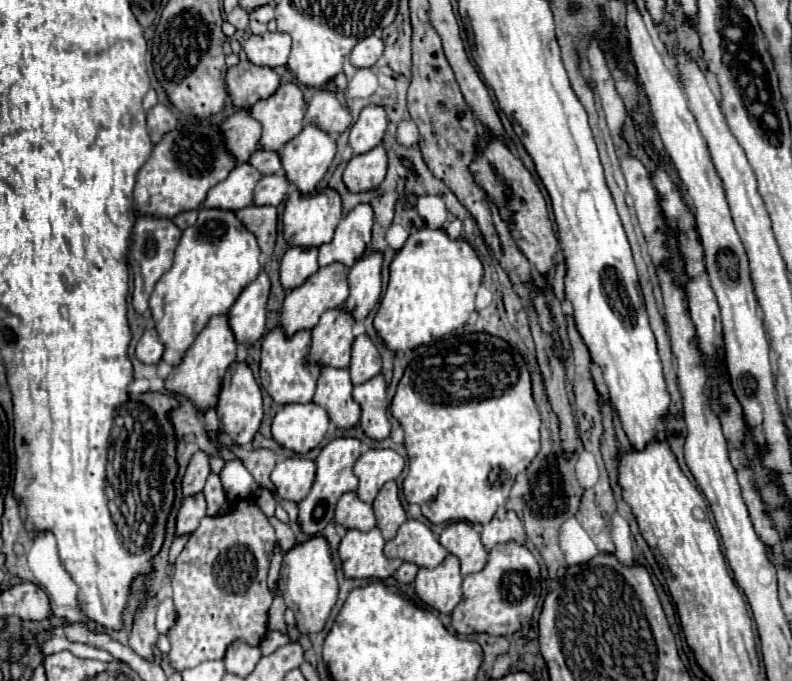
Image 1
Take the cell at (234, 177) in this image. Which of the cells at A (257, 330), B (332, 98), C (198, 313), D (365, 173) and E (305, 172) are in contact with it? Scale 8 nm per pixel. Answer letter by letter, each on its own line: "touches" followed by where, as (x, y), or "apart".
A: apart
B: apart
C: touches (219, 207)
D: apart
E: apart

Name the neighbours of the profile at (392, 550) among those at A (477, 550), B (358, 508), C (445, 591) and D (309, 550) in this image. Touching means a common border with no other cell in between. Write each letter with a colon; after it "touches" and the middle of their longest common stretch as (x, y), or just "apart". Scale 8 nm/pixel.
A: touches (442, 545)
B: apart
C: touches (436, 565)
D: apart

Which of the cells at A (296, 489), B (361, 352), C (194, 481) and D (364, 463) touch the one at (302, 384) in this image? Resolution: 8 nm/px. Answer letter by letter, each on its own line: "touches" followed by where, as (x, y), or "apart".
A: apart
B: apart
C: apart
D: apart

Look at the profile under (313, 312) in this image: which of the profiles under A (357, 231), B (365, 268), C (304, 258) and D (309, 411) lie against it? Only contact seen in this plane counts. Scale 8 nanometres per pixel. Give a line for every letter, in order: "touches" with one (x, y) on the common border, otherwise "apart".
A: touches (335, 262)
B: touches (348, 287)
C: touches (304, 281)
D: apart

